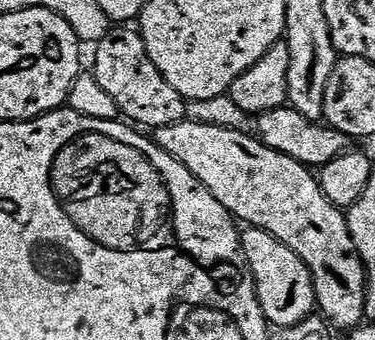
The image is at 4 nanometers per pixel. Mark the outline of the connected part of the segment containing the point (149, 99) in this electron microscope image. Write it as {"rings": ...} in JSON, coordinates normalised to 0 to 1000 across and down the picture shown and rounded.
{"rings":[[[304,82],[264,129],[245,197],[251,232],[277,271],[288,271],[288,282],[299,282],[299,294],[309,294],[317,326],[371,374],[467,371],[475,359],[499,356],[496,291],[459,259],[459,247],[448,247],[448,235],[437,235],[437,224],[427,224],[427,200],[405,188],[376,97],[347,85],[357,82]]]}

